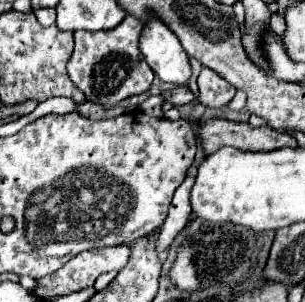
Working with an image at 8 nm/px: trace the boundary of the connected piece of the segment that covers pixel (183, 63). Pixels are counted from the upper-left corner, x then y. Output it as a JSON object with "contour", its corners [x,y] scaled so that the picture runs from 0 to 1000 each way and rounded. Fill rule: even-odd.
{"contour":[[[518,60],[492,66],[472,86],[459,166],[485,219],[531,272],[564,272],[590,291],[616,291],[610,258],[630,252],[623,192],[597,166],[597,146],[577,126],[577,113],[551,86],[538,86]]]}

